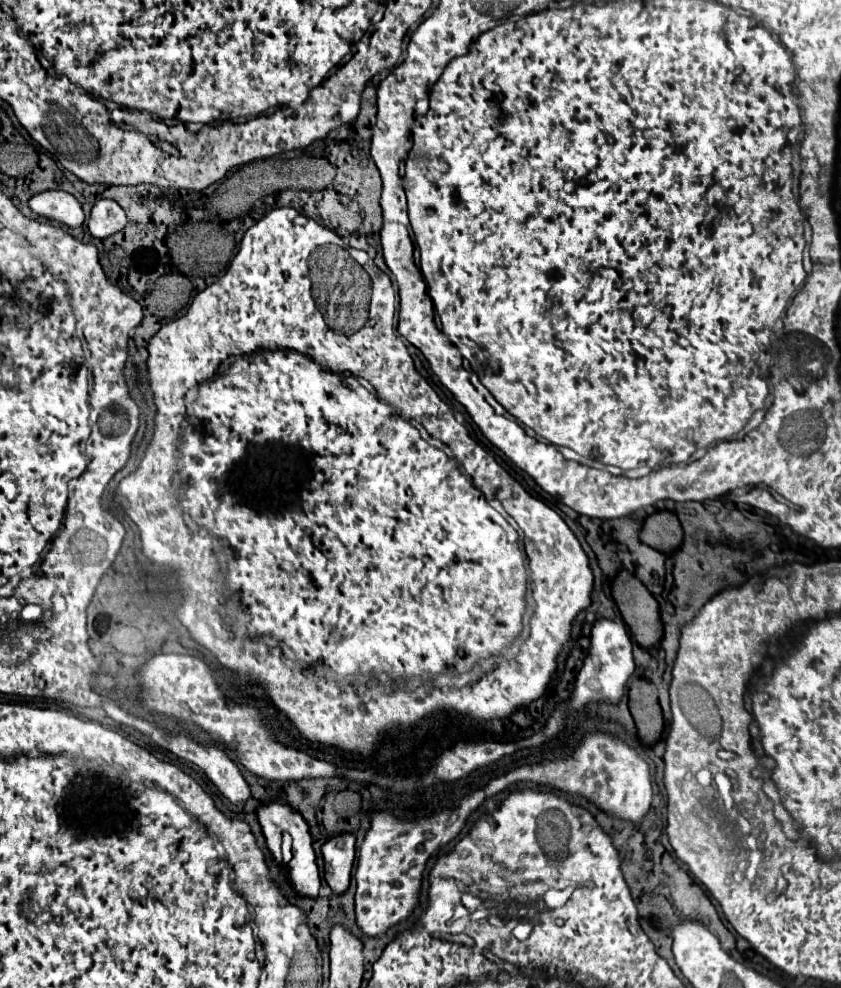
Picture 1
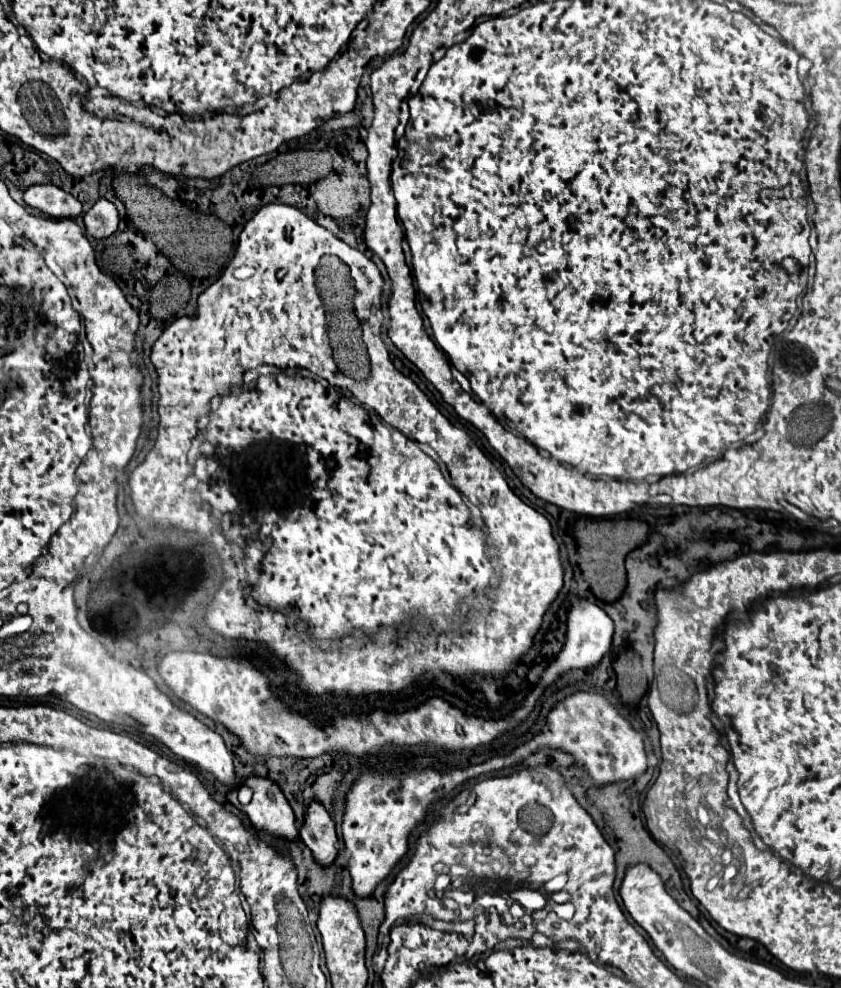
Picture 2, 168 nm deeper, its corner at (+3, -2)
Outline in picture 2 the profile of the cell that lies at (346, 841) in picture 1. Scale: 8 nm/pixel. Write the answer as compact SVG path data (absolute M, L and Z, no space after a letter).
M320 802L310 804L304 826L300 828L300 840L312 850L314 860L322 868L334 866L334 860L338 856L336 824Z

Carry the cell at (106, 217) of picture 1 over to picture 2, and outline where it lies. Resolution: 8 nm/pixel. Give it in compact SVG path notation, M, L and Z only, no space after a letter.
M100 198L86 214L84 214L84 224L86 224L86 234L92 238L108 238L118 230L120 216L118 210L112 202L106 198Z

